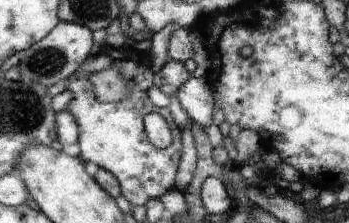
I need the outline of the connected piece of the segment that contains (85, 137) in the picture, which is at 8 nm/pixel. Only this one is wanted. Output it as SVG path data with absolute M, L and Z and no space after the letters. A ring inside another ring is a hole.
M106 45L95 57L86 60L86 63L81 67L77 75L71 76L71 79L67 79L67 87L65 87L65 90L73 94L73 98L69 101L66 111L69 111L69 113L75 117L75 121L77 121L79 127L76 146L81 148L79 157L85 163L94 163L95 166L97 165L100 168L100 171L111 173L120 185L121 195L123 195L131 205L144 206L149 199L161 199L169 189L173 189L175 173L178 173L178 169L181 166L183 151L182 131L175 124L169 109L155 107L155 105L151 105L151 101L149 101L147 91L149 91L149 87L153 85L153 73L151 73L153 69L149 69L149 65L147 65L149 61L147 59L149 59L149 57L144 53L130 46L126 46L125 48L113 48ZM109 67L119 69L121 77L123 77L123 79L127 81L127 85L129 85L129 97L123 99L123 101L119 101L119 103L113 103L113 101L99 101L95 96L93 83L87 79L89 73L99 73L99 71L109 69ZM149 113L159 113L159 115L165 119L172 137L169 147L165 149L156 149L149 142L149 139L147 139L144 131L143 117Z

